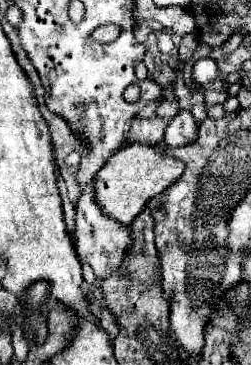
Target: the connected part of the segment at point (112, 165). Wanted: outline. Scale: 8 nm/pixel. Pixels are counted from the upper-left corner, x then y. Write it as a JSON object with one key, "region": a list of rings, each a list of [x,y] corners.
{"region":[[[133,143],[121,147],[117,153],[113,153],[107,159],[107,163],[95,175],[95,183],[93,183],[95,203],[99,205],[105,217],[129,225],[145,207],[145,203],[151,197],[159,195],[165,187],[169,187],[183,173],[183,169],[185,169],[183,163],[155,151],[151,145]]]}

